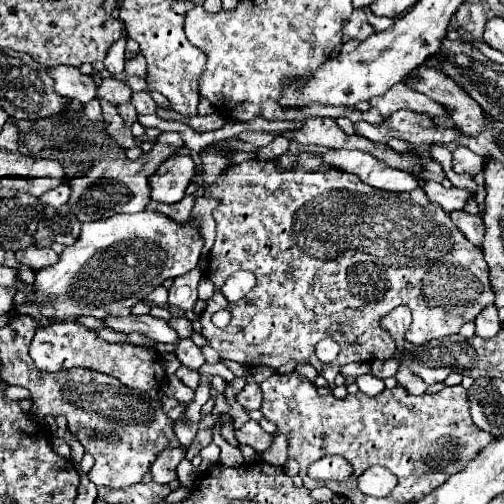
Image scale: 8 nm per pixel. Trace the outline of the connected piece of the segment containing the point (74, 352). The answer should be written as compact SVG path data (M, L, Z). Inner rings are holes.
M53 321L45 329L39 329L29 345L29 355L33 357L39 371L63 371L71 367L85 367L119 379L123 385L139 391L159 389L165 379L165 369L161 357L151 347L139 347L131 343L107 343L95 335L95 331L75 323L75 321Z

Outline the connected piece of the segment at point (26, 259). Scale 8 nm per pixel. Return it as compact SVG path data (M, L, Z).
M31 245L31 247L27 247L27 249L15 251L15 259L17 259L19 263L29 265L33 271L37 271L37 269L41 269L41 267L55 265L59 257L57 257L57 253L55 253L51 247Z

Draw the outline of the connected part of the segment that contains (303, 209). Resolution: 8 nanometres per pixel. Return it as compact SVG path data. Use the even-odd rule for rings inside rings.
M289 152L283 154L275 161L249 159L243 165L231 165L227 169L227 173L211 187L205 189L205 197L209 199L217 199L219 205L213 209L213 219L217 223L217 237L215 237L215 245L209 253L209 263L205 269L207 279L215 285L215 293L207 299L207 309L201 313L201 335L207 339L209 347L213 347L223 361L237 361L245 367L257 367L257 365L269 365L269 367L281 367L287 361L297 361L297 363L309 363L313 365L317 371L323 371L323 363L315 357L315 345L323 339L323 337L331 337L339 343L341 353L335 359L335 365L347 365L347 363L363 363L363 361L375 361L375 359L391 359L397 351L395 341L391 339L391 335L387 331L381 329L379 319L385 317L391 309L395 309L397 305L407 305L413 313L413 323L409 327L409 331L405 333L405 339L411 345L423 345L429 343L431 339L441 339L453 333L459 333L461 325L467 321L475 321L477 313L485 307L491 305L495 301L495 293L489 285L489 267L483 259L481 249L477 249L473 243L469 243L465 239L465 235L453 225L449 213L445 213L439 205L429 203L429 197L425 195L423 189L415 189L411 193L389 193L389 191L381 191L375 189L371 185L365 185L359 181L357 175L351 173L343 173L337 169L323 169L323 171L296 171L301 169L302 163L297 155ZM239 269L247 269L255 275L257 283L255 287L239 301L229 303L225 299L225 295L221 293L221 287L225 285L225 281ZM221 309L229 309L231 311L231 321L225 329L219 329L213 325L211 317L221 311Z

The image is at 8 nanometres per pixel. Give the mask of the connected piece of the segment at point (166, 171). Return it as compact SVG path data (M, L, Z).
M171 157L159 165L155 175L149 177L151 199L159 203L179 203L185 197L185 189L193 177L195 163L191 157Z

